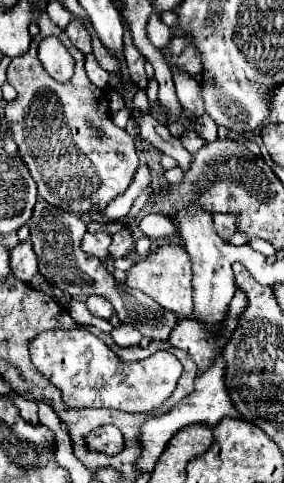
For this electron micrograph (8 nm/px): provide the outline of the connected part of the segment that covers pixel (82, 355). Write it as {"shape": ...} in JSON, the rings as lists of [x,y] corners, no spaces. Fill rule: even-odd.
{"shape":[[[84,327],[40,333],[30,343],[30,357],[36,369],[62,391],[64,403],[73,409],[106,407],[128,413],[152,413],[174,393],[182,375],[182,363],[168,351],[154,353],[144,361],[122,363],[100,337]]]}

